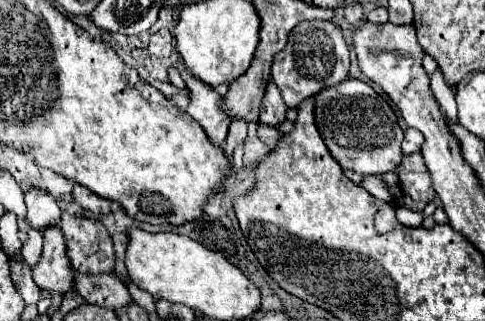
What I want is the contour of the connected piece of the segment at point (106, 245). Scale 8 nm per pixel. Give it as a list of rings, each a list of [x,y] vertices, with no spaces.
[[[61,214],[60,231],[66,241],[66,257],[78,273],[100,275],[114,273],[114,247],[106,227],[88,217]]]

